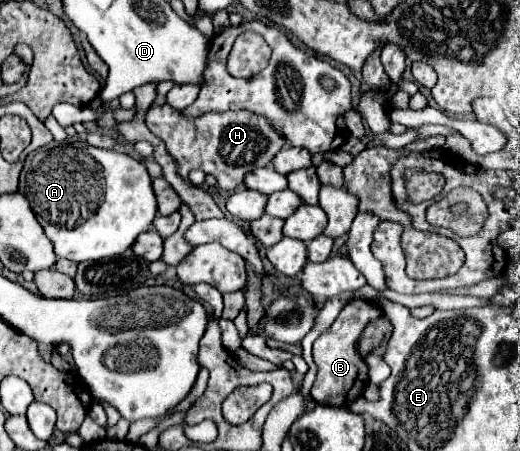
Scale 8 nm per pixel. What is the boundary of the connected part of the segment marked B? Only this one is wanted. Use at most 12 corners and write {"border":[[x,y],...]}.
{"border":[[365,300],[343,308],[313,342],[311,398],[349,406],[369,384],[355,342],[381,316]]}

